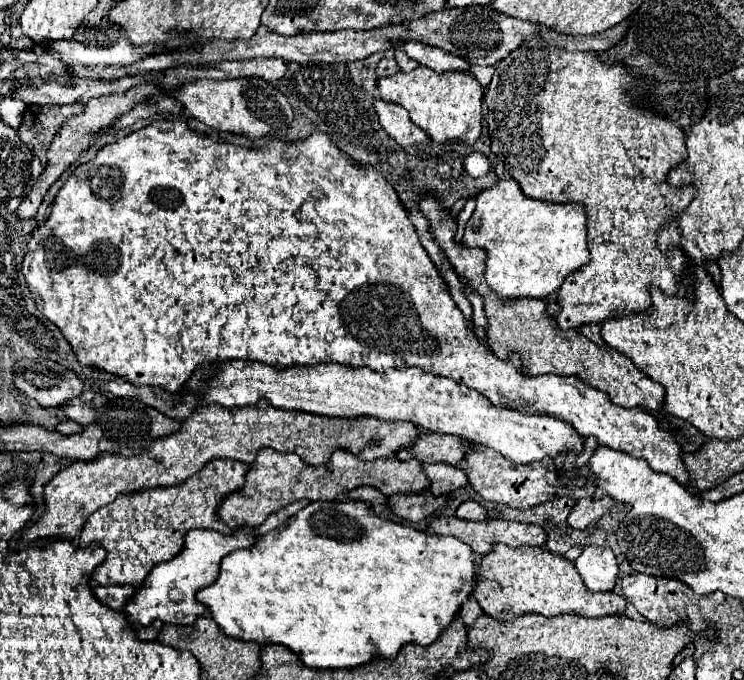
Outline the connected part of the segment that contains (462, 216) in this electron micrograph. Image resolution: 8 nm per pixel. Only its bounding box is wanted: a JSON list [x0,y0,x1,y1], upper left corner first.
[455,198,476,244]

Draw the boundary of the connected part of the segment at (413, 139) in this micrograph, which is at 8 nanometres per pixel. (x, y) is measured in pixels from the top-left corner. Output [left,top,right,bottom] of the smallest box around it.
[374,100,430,146]

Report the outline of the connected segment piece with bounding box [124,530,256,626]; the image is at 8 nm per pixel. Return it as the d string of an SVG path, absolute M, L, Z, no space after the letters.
M190 530L186 534L184 550L168 560L166 564L154 566L150 576L146 578L144 586L134 592L134 596L126 602L124 614L128 624L132 626L150 626L154 620L160 620L164 624L176 624L176 626L190 626L198 616L204 614L206 606L196 600L196 592L210 586L220 570L220 562L226 554L238 550L238 548L250 548L256 542L252 534L246 530L238 530L236 534L224 536L214 530Z

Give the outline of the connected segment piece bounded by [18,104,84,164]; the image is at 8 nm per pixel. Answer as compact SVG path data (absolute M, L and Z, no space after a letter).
M70 104L70 106L28 106L22 126L18 130L22 142L34 148L36 156L42 164L46 164L46 152L52 144L52 138L58 130L66 124L70 116L82 114L84 104Z

